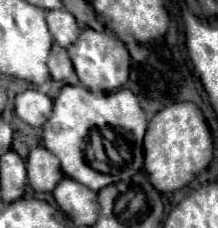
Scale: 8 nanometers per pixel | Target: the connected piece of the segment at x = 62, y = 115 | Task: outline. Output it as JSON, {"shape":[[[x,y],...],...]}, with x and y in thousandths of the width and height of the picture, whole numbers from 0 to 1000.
{"shape":[[[289,377],[271,430],[252,439],[243,500],[225,535],[197,553],[197,640],[243,667],[271,711],[280,746],[335,781],[362,789],[372,807],[399,807],[399,825],[454,842],[491,807],[518,798],[509,763],[463,763],[427,746],[390,711],[390,649],[399,649],[399,596],[417,561],[463,561],[463,553],[518,553],[518,561],[564,561],[573,579],[601,579],[619,623],[656,623],[656,588],[674,561],[674,518],[665,491],[638,465],[628,421],[601,395],[537,395],[500,412],[427,412],[381,377]]]}

